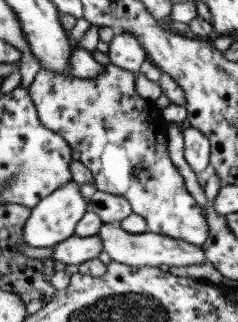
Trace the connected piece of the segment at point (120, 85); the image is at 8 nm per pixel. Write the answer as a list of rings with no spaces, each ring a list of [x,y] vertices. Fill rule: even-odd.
[[[112,62],[106,65],[102,64],[102,67],[104,67],[104,73],[100,75],[99,78],[93,80],[80,79],[72,77],[72,75],[54,75],[45,69],[41,69],[35,75],[35,80],[29,88],[32,101],[38,112],[40,123],[53,132],[56,132],[61,138],[64,138],[72,149],[80,152],[79,161],[92,172],[97,190],[124,197],[131,205],[133,214],[139,215],[146,222],[148,231],[153,232],[154,234],[163,234],[165,237],[176,238],[178,241],[190,242],[190,244],[202,247],[206,242],[206,239],[208,239],[208,224],[206,218],[204,218],[202,209],[197,204],[196,200],[194,200],[194,197],[188,193],[188,189],[186,189],[186,185],[184,185],[184,177],[182,177],[180,171],[174,166],[172,159],[170,159],[169,151],[167,150],[167,142],[165,140],[167,137],[167,123],[163,120],[162,112],[154,107],[151,102],[148,102],[148,100],[145,100],[138,95],[134,86],[134,73],[123,70],[119,66],[112,64]]]

